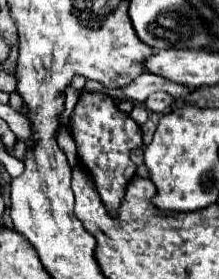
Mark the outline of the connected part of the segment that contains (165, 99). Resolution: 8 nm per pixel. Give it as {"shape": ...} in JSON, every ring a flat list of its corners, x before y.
{"shape":[[157,92,157,94,151,94,147,100,145,100,145,106,149,112,165,112,169,110,173,104,173,96,165,94,165,92]]}

